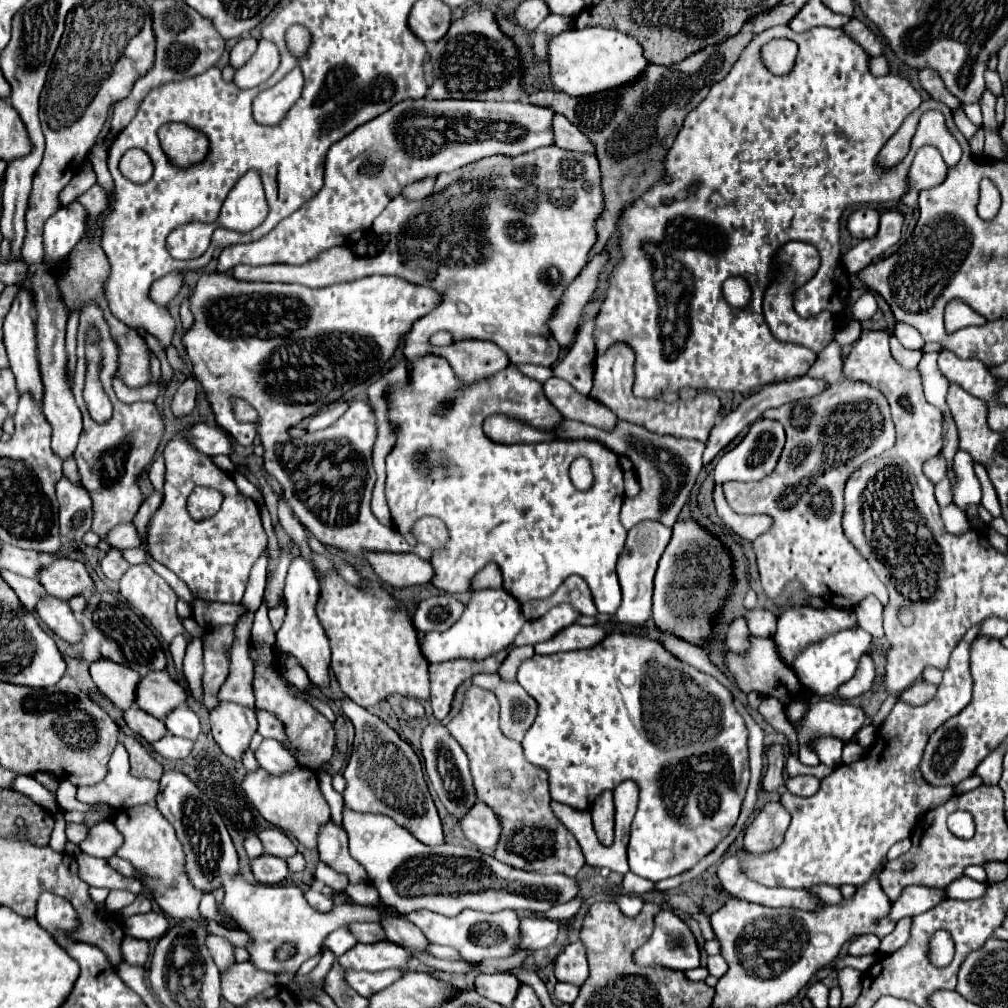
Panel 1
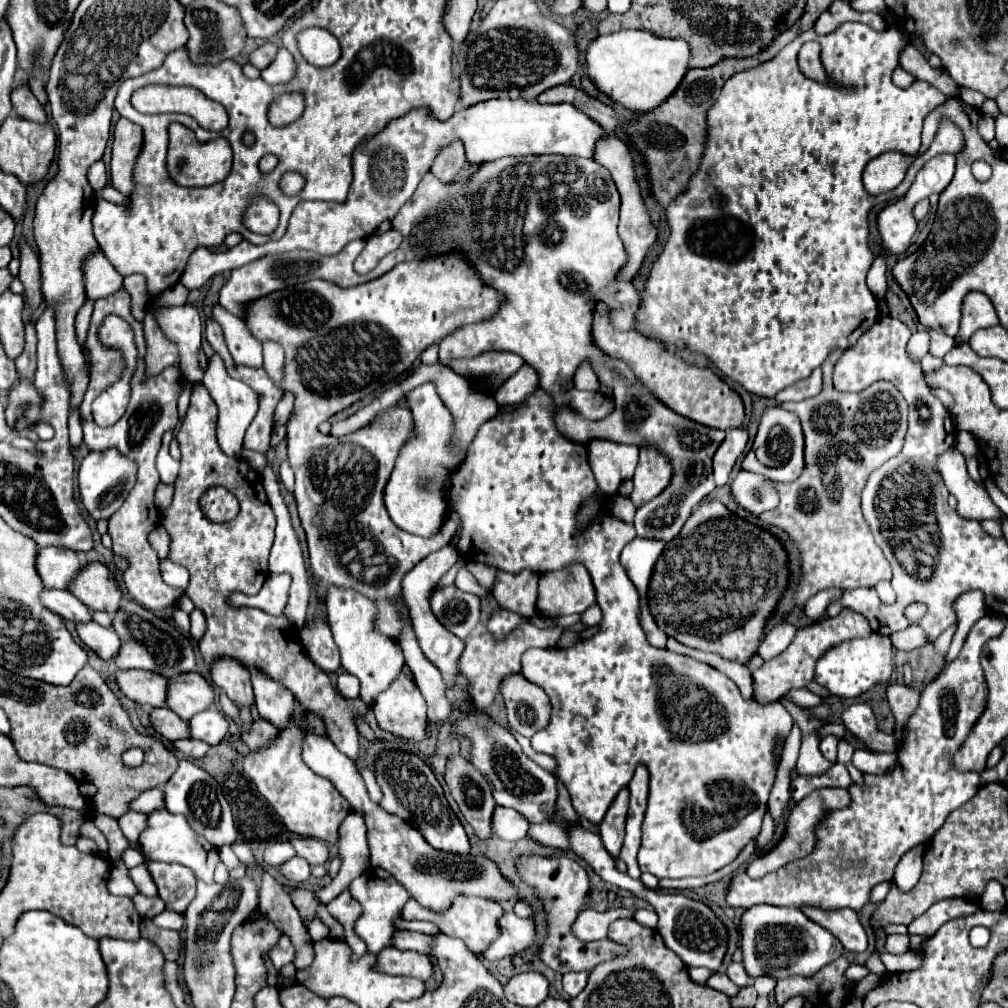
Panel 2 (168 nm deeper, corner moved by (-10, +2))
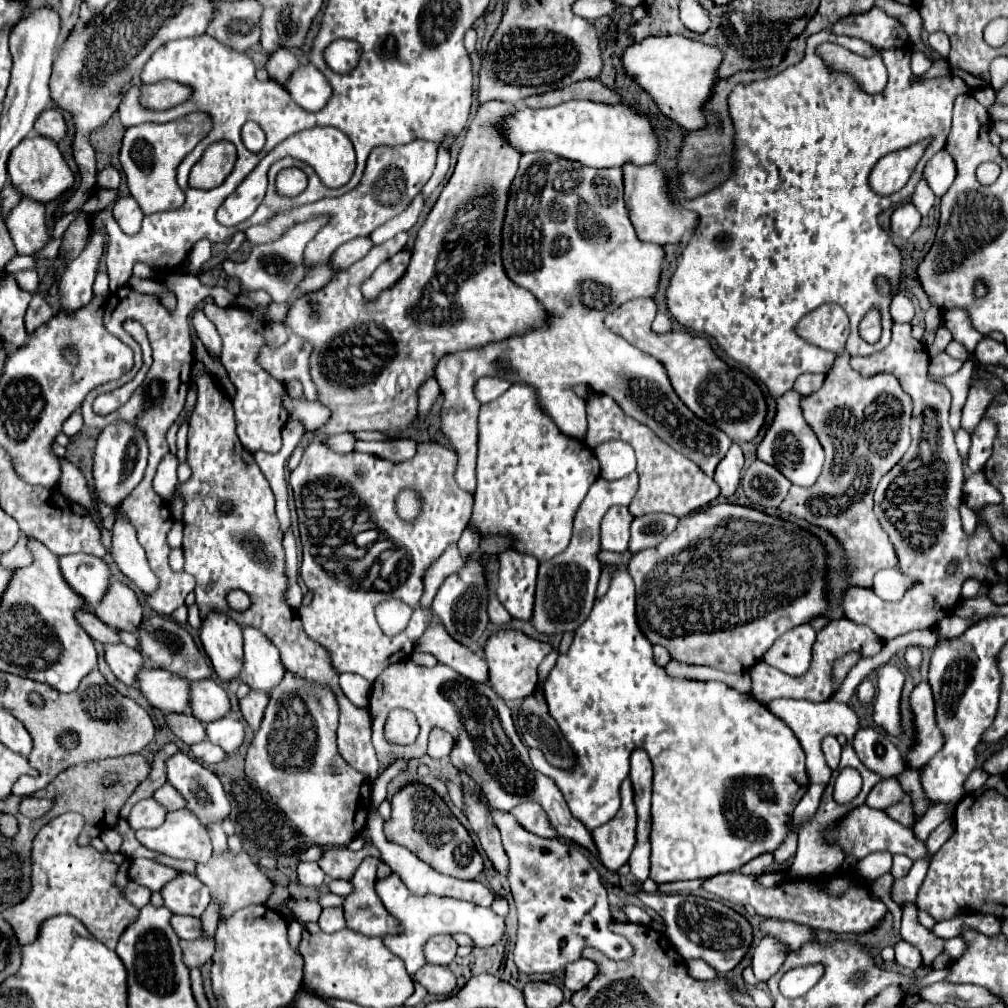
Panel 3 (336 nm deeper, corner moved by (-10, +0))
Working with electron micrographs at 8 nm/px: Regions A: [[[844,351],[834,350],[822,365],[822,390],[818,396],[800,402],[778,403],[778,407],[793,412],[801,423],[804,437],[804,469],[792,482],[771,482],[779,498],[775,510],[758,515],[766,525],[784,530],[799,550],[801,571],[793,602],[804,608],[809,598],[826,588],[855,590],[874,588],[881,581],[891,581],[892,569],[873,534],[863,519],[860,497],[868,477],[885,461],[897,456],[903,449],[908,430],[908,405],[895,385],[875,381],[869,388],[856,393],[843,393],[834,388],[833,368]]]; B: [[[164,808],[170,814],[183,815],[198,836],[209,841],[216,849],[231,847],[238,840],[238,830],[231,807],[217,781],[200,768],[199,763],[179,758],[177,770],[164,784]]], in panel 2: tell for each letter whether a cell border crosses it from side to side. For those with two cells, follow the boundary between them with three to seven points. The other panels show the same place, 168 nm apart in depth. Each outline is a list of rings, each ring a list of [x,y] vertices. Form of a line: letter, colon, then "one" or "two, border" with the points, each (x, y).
A: one
B: one

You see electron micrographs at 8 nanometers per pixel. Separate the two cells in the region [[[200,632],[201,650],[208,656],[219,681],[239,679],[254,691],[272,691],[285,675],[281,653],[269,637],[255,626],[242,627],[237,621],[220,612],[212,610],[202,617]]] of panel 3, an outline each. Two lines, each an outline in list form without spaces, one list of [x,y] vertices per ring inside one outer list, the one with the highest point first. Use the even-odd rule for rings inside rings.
[[[212,610],[202,617],[200,632],[201,650],[208,656],[219,681],[238,679],[243,665],[244,640],[242,626],[237,621]]]
[[[255,626],[242,627],[243,665],[238,679],[254,691],[272,691],[285,675],[281,653]]]

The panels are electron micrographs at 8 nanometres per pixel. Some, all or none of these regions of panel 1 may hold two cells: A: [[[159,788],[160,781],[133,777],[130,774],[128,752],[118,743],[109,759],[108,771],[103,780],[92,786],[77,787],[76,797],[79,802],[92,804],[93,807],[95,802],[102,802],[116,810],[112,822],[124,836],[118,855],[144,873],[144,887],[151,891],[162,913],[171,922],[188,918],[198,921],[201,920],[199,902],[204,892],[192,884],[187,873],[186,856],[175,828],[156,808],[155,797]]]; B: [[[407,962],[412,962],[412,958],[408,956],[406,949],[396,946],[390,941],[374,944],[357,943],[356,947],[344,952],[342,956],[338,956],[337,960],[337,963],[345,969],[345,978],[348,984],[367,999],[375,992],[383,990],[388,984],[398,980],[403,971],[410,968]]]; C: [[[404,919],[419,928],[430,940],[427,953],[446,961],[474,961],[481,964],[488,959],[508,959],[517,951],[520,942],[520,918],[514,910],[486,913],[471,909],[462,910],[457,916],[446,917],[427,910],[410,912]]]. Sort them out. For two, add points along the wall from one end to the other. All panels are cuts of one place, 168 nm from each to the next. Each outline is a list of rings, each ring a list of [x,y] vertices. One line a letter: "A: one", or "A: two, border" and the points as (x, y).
A: two, border (155, 805), (143, 803), (120, 808), (116, 811)
B: two, border (345, 969), (379, 971), (382, 969), (399, 968), (402, 971)
C: two, border (430, 942), (454, 948), (464, 960)

